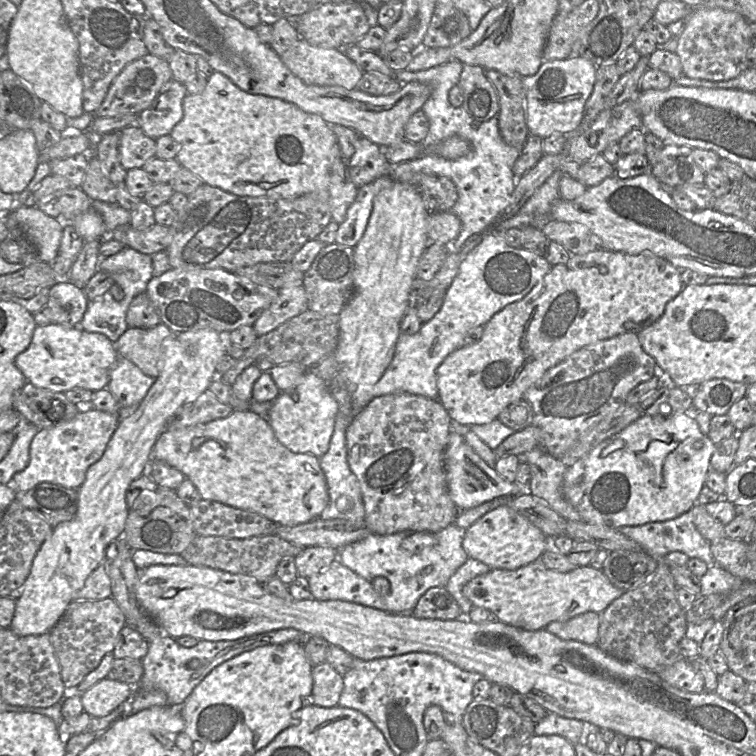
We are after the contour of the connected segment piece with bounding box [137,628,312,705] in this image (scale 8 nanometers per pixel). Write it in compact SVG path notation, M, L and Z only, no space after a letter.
M294 628L272 630L238 640L205 641L201 640L194 647L184 647L176 639L163 634L148 644L148 653L142 659L144 674L137 689L141 691L159 690L167 695L168 705L181 705L193 689L217 666L257 647L278 645L296 641L305 643L312 636L305 635Z

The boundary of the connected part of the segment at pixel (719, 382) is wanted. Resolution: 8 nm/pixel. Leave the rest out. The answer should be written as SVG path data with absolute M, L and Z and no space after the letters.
M723 378L708 380L699 385L693 406L712 416L725 415L735 402L746 396L748 386Z

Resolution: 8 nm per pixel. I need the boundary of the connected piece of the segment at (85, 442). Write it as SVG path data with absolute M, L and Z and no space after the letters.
M138 405L121 407L116 413L84 407L69 421L55 427L39 429L30 445L29 464L13 476L12 486L22 492L27 492L41 483L79 489L85 481L88 469L102 458L120 420L133 414L137 407Z

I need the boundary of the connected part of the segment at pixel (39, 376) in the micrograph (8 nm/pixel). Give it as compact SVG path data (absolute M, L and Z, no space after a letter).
M51 323L36 326L30 346L15 358L15 365L37 388L63 393L74 388L94 392L107 388L110 370L118 358L114 343L105 335Z

